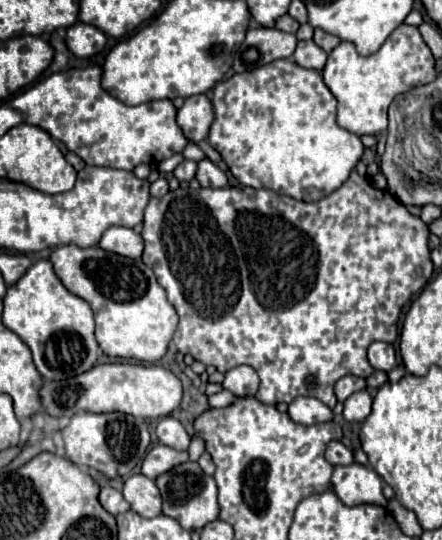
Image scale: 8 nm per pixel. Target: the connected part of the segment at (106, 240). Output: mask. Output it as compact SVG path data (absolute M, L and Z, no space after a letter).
M110 227L104 231L100 243L98 243L100 249L106 249L110 253L118 253L118 255L124 255L124 257L130 257L130 259L136 259L142 255L142 237L138 233L134 233L132 229L128 227Z

